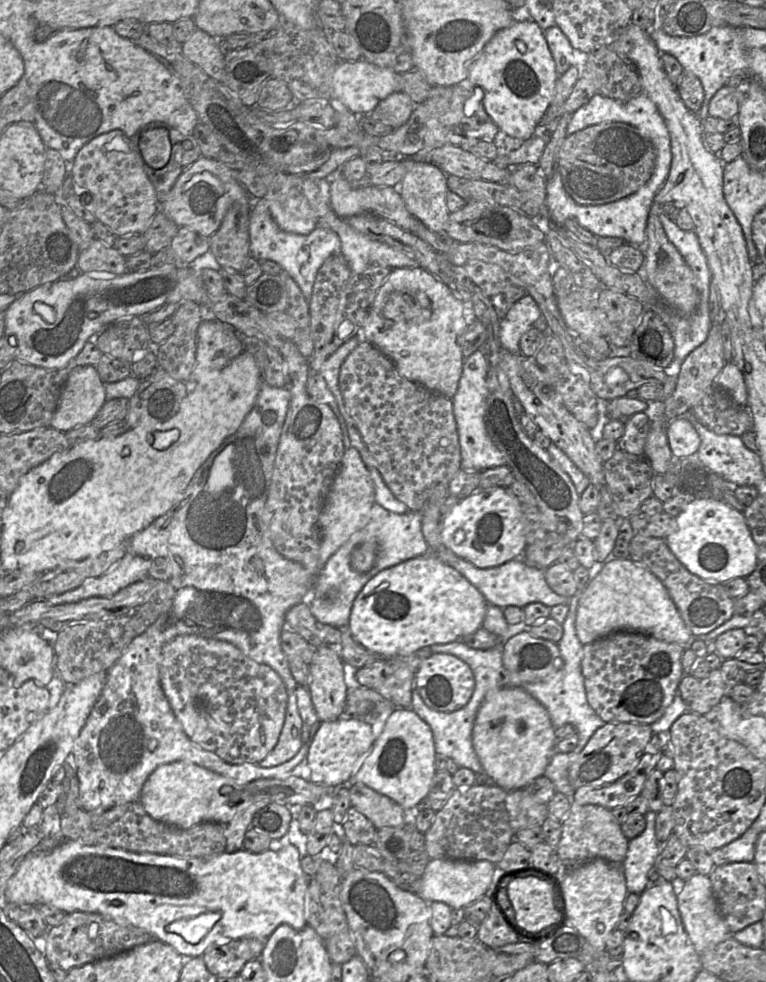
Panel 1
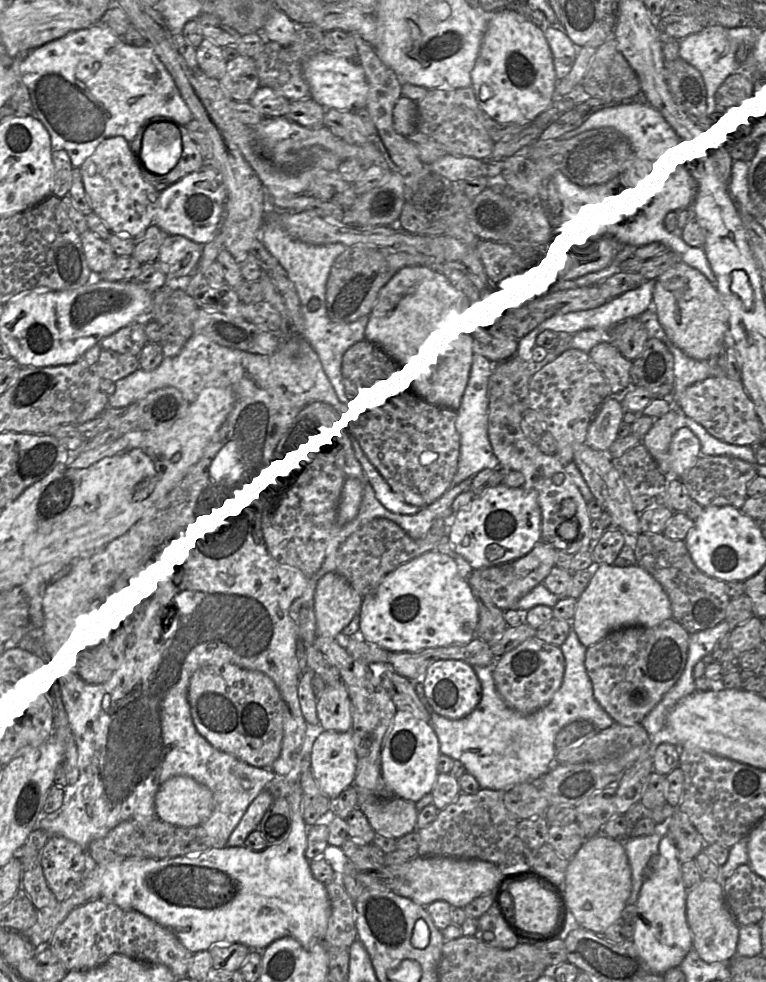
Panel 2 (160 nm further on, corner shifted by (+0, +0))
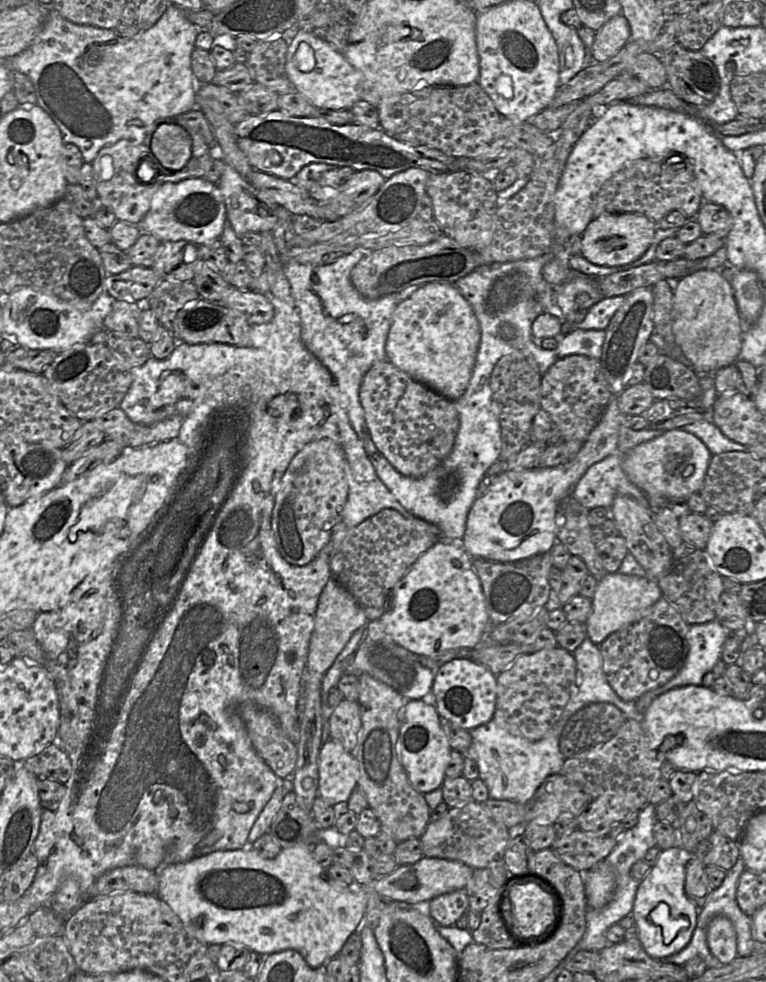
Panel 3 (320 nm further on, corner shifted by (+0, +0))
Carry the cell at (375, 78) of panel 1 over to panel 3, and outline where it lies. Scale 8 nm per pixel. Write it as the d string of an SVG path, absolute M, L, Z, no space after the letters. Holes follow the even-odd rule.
M296 28L281 34L288 43L286 73L293 90L303 95L312 105L320 109L350 110L365 92L365 80L344 54L336 50L324 38L316 37Z

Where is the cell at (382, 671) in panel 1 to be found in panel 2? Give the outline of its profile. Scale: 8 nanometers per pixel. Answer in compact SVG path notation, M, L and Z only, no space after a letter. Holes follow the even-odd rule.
M387 670L381 677L381 684L388 691L397 710L410 712L431 725L428 709L419 699L411 680L394 670Z

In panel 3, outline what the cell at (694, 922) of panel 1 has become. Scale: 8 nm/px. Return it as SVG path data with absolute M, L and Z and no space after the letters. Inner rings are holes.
M715 916L707 927L707 945L714 957L728 964L738 957L734 925L725 916Z

